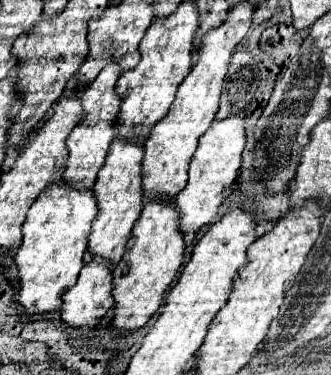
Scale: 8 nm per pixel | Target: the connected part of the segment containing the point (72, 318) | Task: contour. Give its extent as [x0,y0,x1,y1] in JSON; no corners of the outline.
[60,255,114,329]

